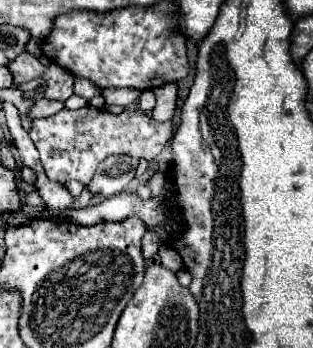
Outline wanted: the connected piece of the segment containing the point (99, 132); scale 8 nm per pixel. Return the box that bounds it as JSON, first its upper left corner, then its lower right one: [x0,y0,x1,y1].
[30,106,174,186]

